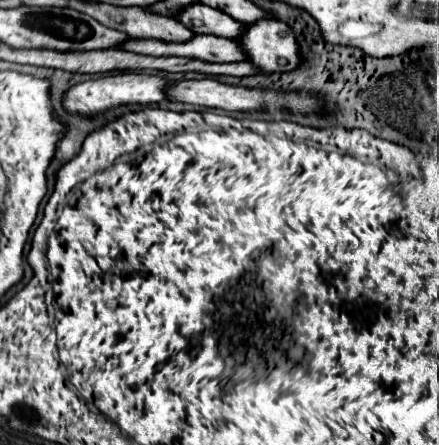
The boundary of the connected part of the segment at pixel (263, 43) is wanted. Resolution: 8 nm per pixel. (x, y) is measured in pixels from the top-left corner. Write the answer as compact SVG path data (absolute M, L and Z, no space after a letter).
M260 20L256 24L248 24L248 32L244 32L238 42L244 46L248 60L266 72L292 72L302 64L300 44L296 42L294 32L286 22Z

